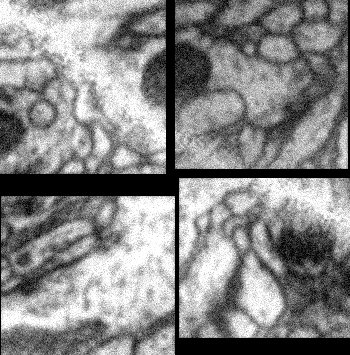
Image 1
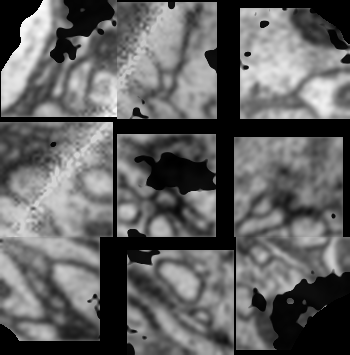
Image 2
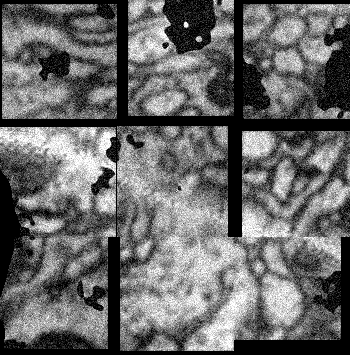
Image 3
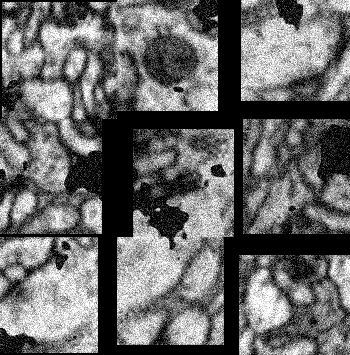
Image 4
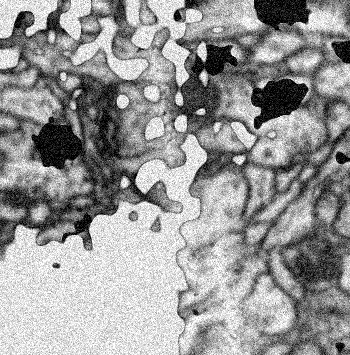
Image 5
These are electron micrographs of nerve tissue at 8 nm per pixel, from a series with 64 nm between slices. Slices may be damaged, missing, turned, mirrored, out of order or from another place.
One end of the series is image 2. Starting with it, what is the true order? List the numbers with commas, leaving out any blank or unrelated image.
2, 3, 1, 5, 4

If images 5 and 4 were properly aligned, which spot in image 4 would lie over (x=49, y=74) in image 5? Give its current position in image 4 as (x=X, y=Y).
(x=54, y=57)

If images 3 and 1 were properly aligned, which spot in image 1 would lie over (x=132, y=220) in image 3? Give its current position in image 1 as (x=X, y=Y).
(x=98, y=209)

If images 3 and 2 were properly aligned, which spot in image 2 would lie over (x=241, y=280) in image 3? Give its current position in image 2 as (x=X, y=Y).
(x=187, y=78)

